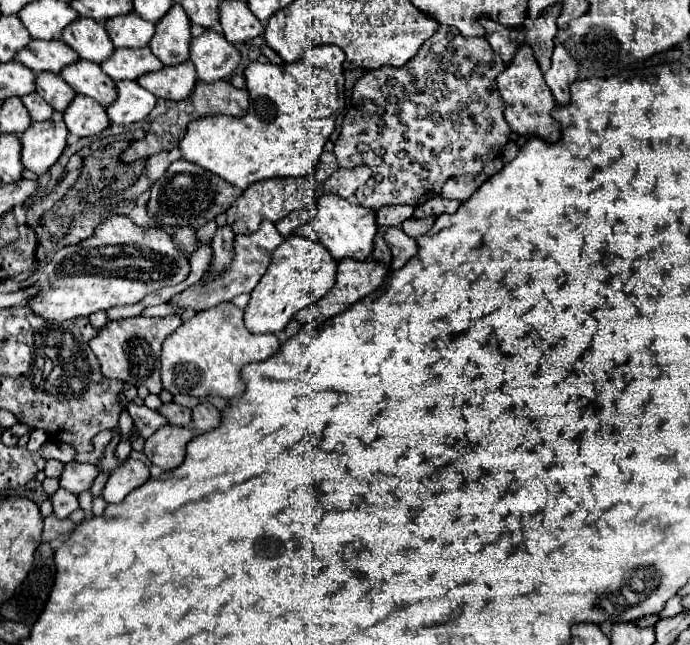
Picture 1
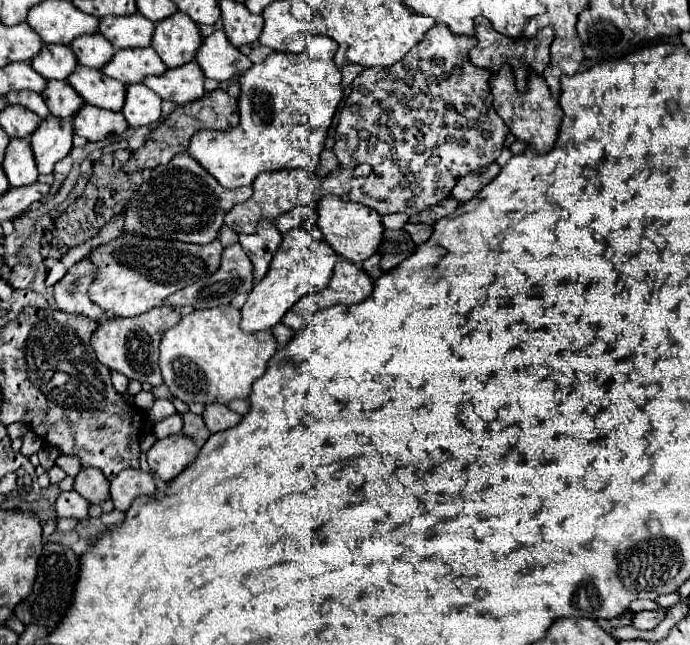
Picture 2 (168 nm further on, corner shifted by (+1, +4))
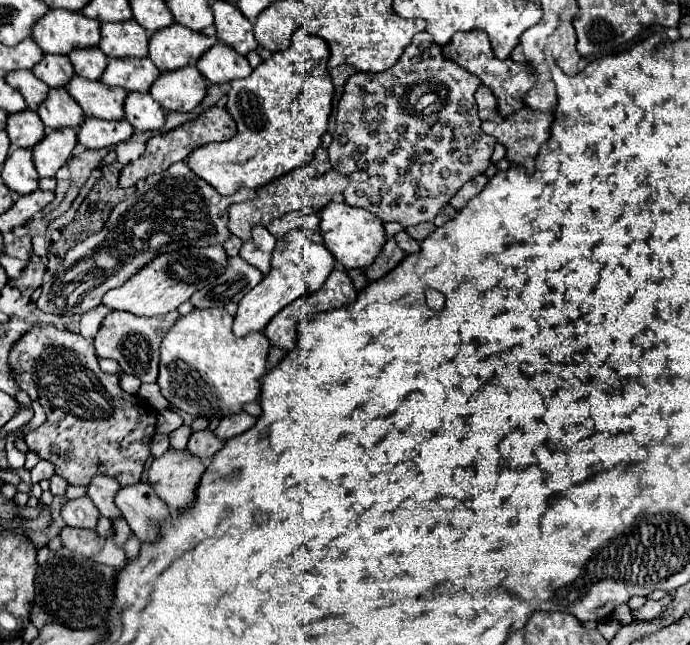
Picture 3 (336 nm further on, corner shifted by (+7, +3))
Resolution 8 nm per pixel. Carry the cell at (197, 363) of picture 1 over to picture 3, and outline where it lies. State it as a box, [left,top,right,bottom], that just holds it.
[157,309,269,419]

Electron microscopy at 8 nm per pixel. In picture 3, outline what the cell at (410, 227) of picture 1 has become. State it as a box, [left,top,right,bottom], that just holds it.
[395,231,421,255]

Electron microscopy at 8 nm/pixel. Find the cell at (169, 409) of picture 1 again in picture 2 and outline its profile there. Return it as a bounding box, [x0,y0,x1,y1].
[181,412,211,440]

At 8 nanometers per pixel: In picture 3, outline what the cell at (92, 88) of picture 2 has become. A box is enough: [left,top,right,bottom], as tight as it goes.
[67,75,127,121]

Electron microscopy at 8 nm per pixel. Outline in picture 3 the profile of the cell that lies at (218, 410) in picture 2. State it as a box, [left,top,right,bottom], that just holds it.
[215,413,257,441]

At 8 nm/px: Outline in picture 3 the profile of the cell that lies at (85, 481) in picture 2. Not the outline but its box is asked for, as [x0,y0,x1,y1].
[89,475,121,519]

